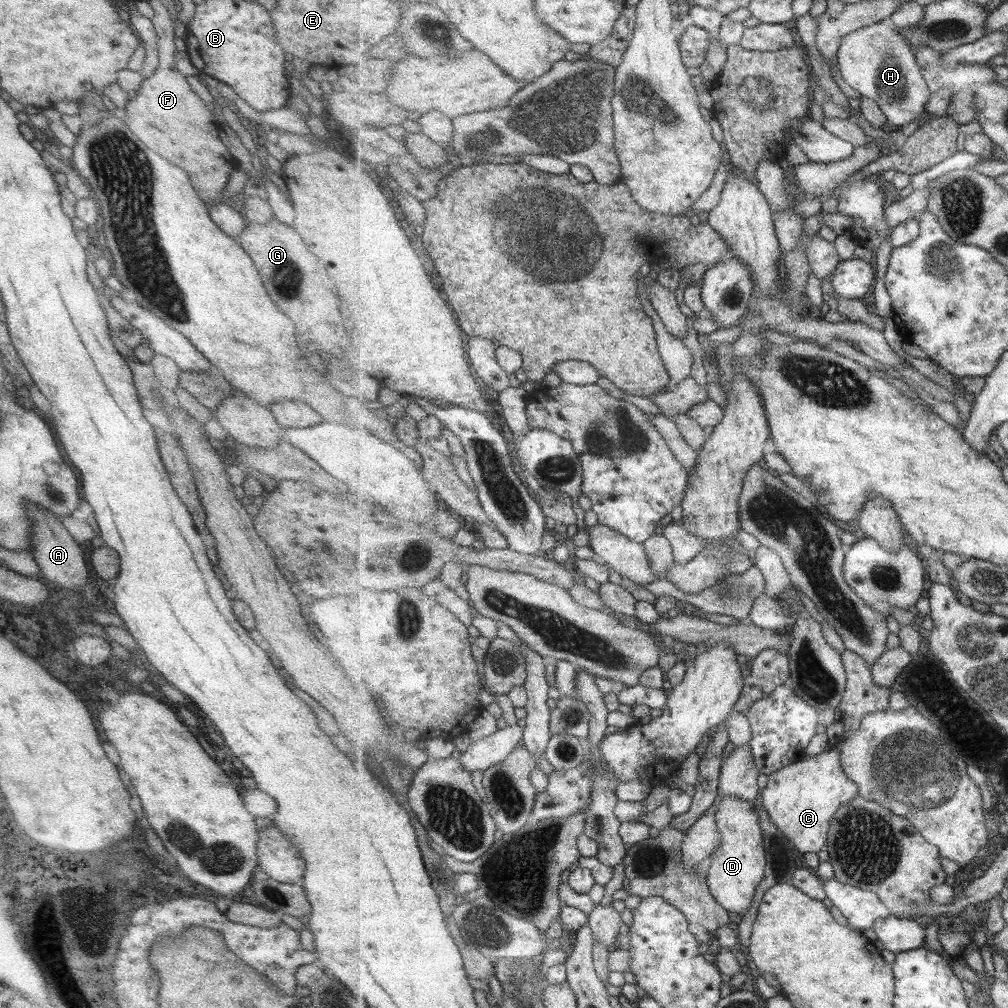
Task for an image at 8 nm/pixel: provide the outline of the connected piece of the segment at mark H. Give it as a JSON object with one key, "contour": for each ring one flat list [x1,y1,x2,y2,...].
{"contour":[[888,20,861,28,846,37,837,58,843,80,861,96,873,99,891,124,907,126,919,119,931,98,918,57,905,35]]}

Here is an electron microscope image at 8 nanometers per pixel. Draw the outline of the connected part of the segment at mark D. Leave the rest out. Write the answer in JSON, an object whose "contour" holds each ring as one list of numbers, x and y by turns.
{"contour":[[727,795,719,803,717,826,723,841,707,866,707,879,711,893,727,911,737,913,741,918,751,909,755,893,766,875,767,850,756,808,753,802,735,795]]}

